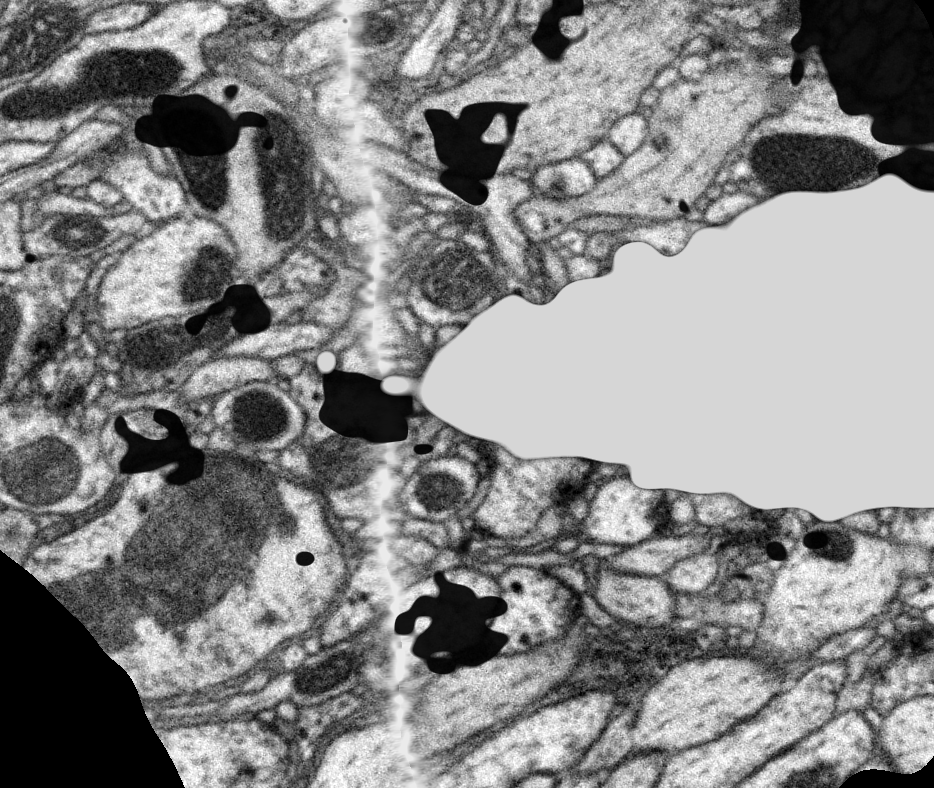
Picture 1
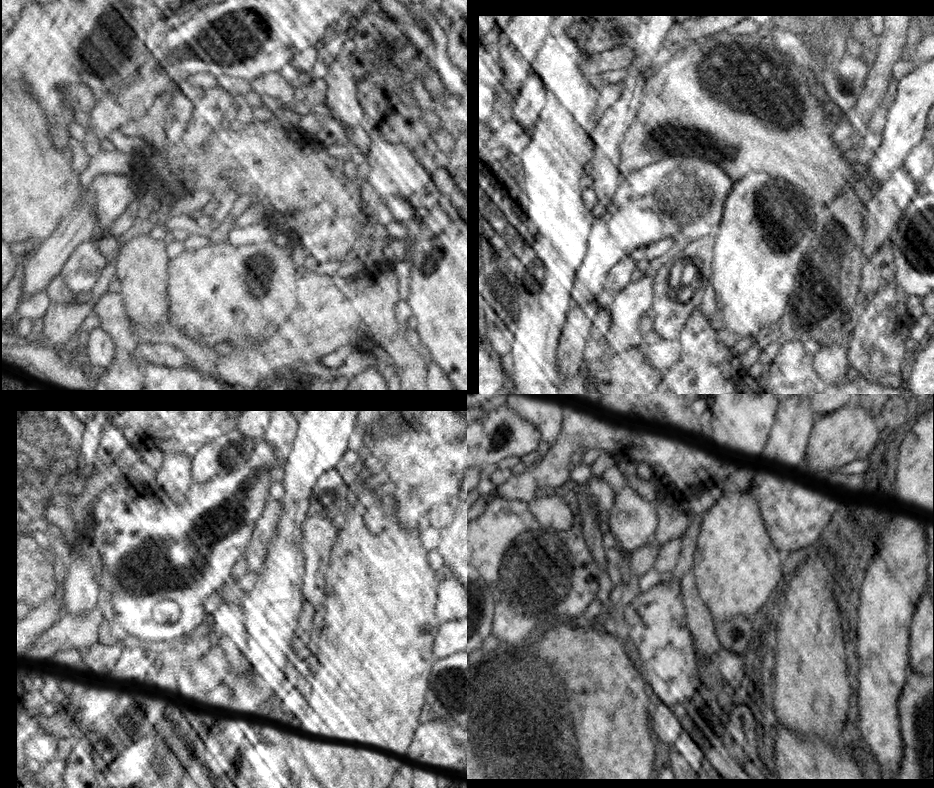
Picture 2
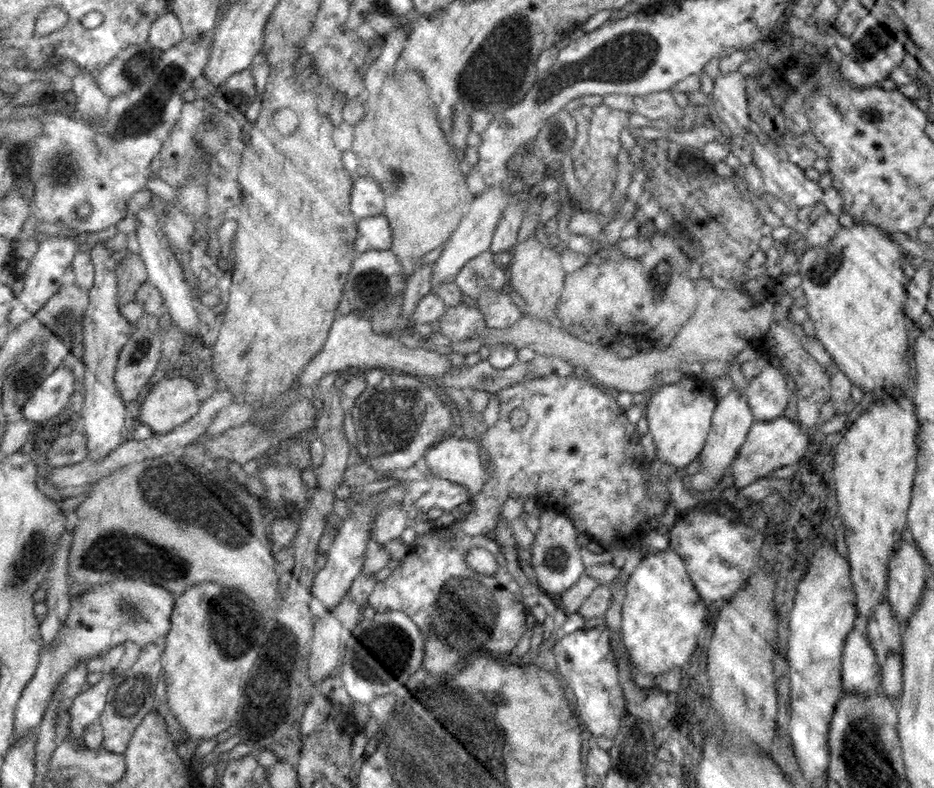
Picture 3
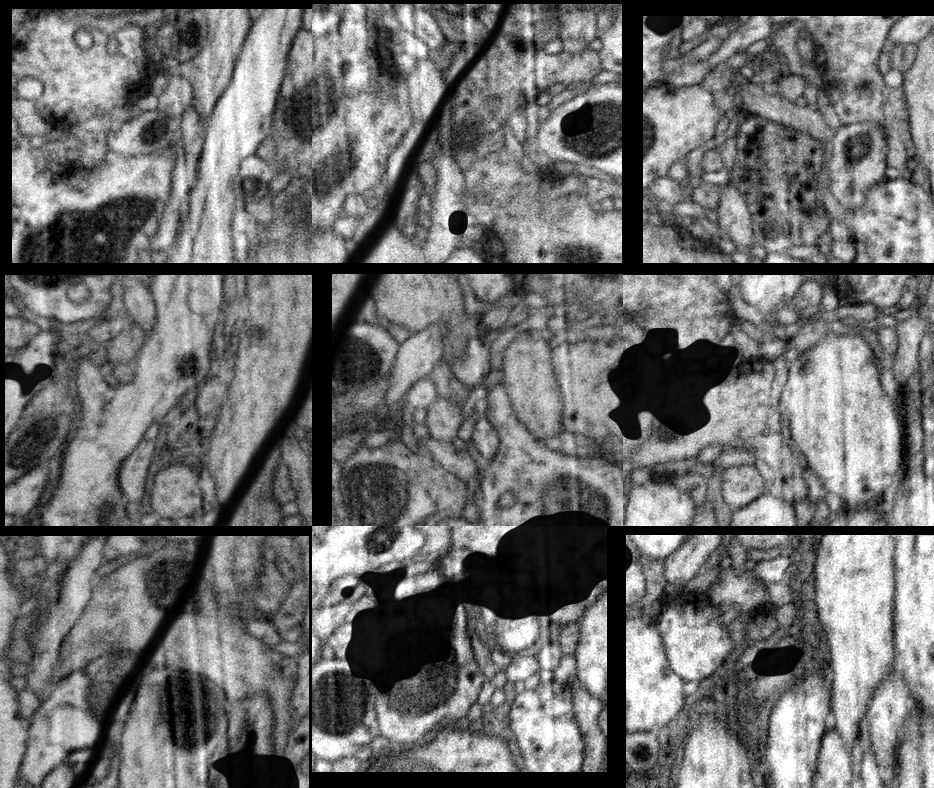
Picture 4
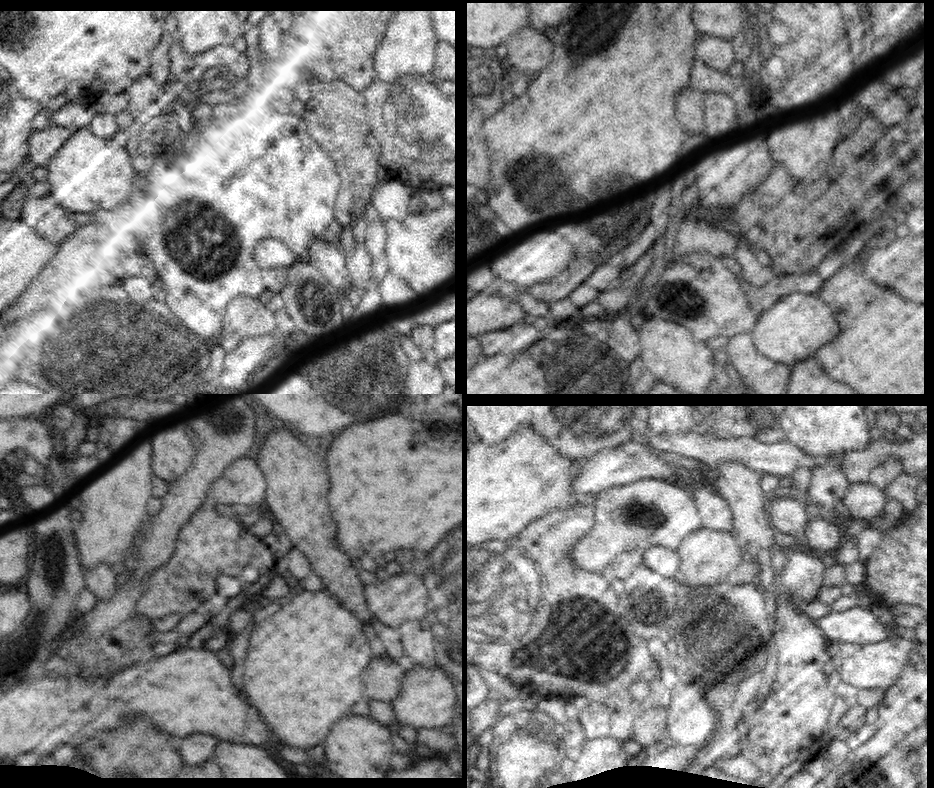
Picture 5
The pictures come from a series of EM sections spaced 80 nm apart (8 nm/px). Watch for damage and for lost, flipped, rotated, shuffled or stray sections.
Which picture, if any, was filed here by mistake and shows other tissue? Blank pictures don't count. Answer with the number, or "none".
5

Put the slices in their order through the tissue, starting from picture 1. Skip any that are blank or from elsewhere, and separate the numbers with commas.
1, 3, 2, 4

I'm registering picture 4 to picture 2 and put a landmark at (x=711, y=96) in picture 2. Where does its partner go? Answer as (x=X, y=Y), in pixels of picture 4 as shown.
(x=153, y=603)

